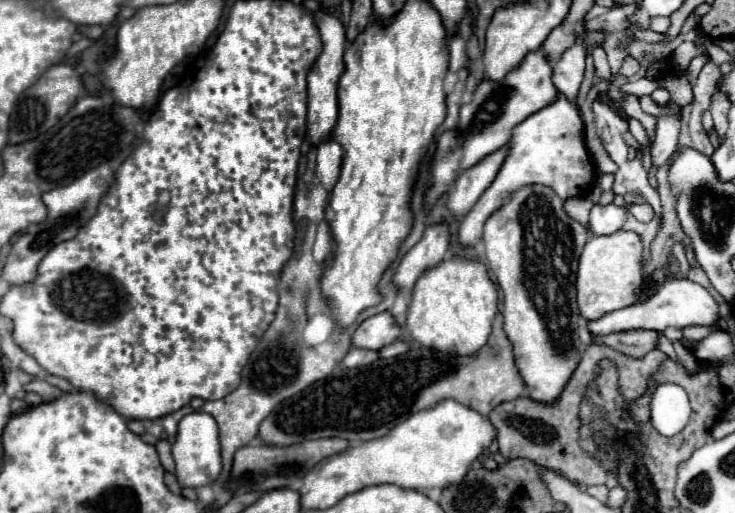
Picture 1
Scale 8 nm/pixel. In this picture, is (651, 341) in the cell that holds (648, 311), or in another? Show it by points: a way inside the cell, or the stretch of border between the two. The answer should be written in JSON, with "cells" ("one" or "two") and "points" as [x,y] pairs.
{"cells":"two","points":[[593,336],[608,336],[611,334],[615,334],[615,332],[626,332],[638,329],[656,330],[659,333]]}

